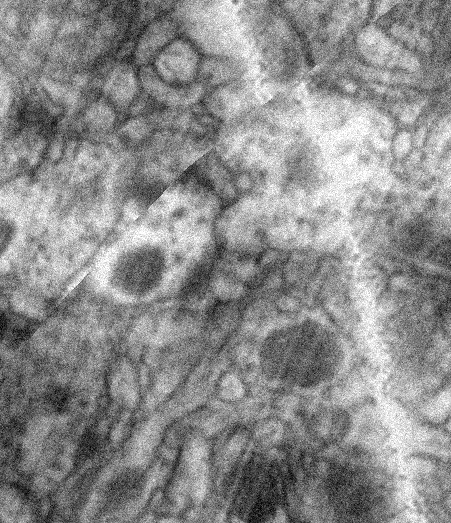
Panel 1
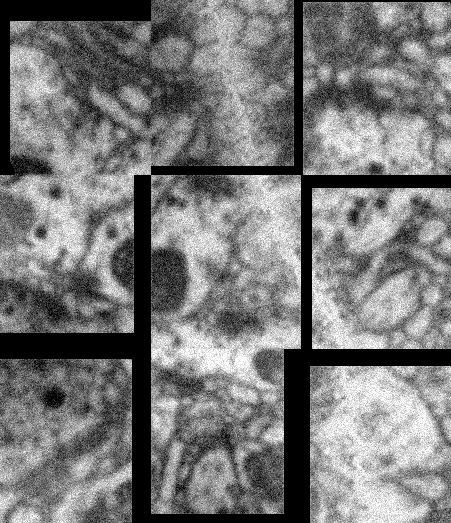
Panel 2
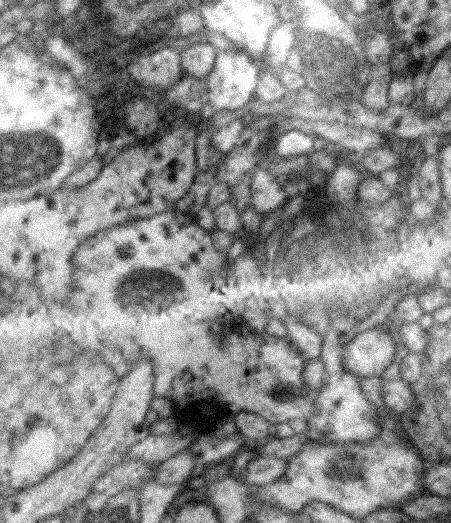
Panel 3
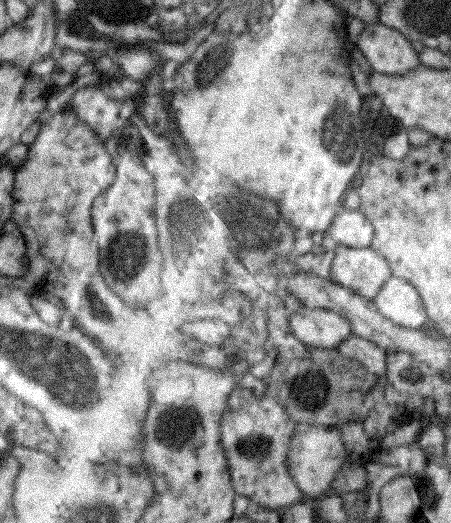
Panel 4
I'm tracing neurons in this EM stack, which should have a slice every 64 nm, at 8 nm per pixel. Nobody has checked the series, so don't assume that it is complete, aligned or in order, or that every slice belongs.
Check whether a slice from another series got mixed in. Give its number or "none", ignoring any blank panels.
4

